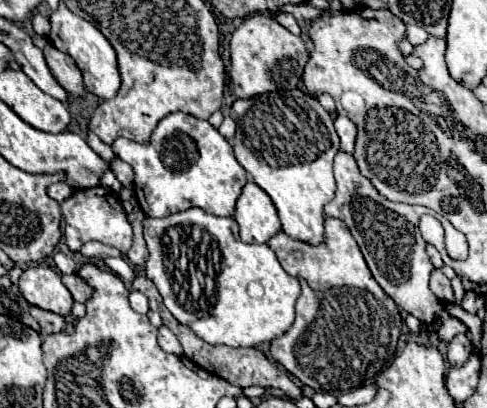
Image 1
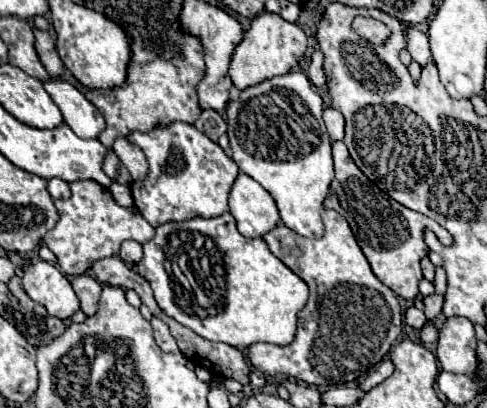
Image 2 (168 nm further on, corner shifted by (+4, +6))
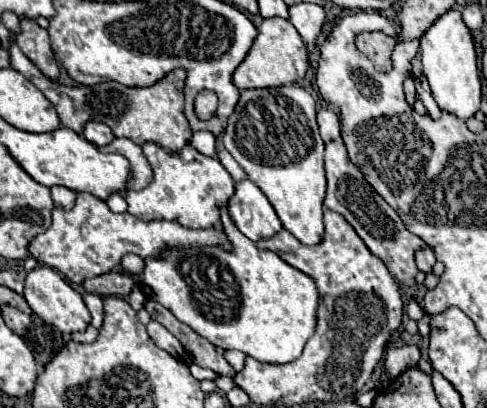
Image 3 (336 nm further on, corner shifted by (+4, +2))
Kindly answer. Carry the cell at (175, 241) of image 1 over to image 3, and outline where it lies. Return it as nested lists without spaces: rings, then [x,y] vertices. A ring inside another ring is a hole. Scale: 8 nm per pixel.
[[[227,210],[221,212],[221,226],[233,246],[231,250],[225,250],[221,246],[165,248],[159,256],[145,258],[145,268],[139,274],[139,286],[143,294],[171,310],[171,314],[179,322],[191,326],[199,336],[207,338],[221,350],[241,350],[247,356],[269,364],[285,364],[295,360],[297,356],[301,356],[305,342],[315,332],[319,302],[315,282],[307,274],[283,262],[275,252],[259,250],[247,236],[237,230]]]

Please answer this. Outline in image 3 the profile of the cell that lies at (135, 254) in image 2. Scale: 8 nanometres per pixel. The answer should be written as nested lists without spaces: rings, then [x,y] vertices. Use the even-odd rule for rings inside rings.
[[[125,254],[123,260],[121,260],[121,266],[123,266],[123,270],[129,272],[129,274],[139,274],[141,268],[145,266],[145,262],[143,262],[143,258],[139,258],[137,254]]]

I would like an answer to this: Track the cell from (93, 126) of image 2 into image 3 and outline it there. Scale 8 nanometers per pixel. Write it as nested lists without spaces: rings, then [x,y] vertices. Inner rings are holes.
[[[95,120],[85,122],[85,128],[83,128],[81,134],[83,134],[91,144],[95,144],[95,146],[107,146],[107,144],[111,144],[111,142],[115,140],[111,128],[105,126],[105,124],[101,124],[101,122],[95,122]]]

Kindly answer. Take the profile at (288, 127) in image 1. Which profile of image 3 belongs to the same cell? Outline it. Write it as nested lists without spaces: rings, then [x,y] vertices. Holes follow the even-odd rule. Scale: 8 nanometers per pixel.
[[[297,84],[243,90],[235,106],[235,112],[229,116],[229,122],[223,134],[225,148],[237,160],[237,164],[245,170],[247,178],[253,180],[261,188],[261,192],[269,198],[283,228],[289,230],[299,242],[307,246],[317,245],[323,238],[323,198],[327,188],[325,162],[323,162],[325,142],[319,136],[315,114],[317,114],[315,98]]]

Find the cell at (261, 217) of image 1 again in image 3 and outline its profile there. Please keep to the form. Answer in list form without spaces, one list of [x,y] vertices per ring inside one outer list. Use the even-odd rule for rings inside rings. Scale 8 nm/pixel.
[[[247,178],[235,186],[235,194],[229,200],[229,216],[233,218],[235,226],[253,242],[269,238],[283,228],[267,196]]]

